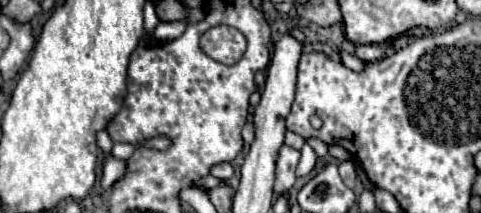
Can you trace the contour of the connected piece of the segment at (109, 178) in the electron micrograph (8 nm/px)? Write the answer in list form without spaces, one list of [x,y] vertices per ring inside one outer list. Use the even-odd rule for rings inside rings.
[[[108,157],[106,165],[104,165],[104,169],[102,169],[102,179],[100,179],[102,189],[108,191],[108,189],[114,185],[114,181],[118,181],[118,179],[124,175],[124,171],[126,171],[124,161],[118,161],[118,159],[114,159],[114,157]]]

